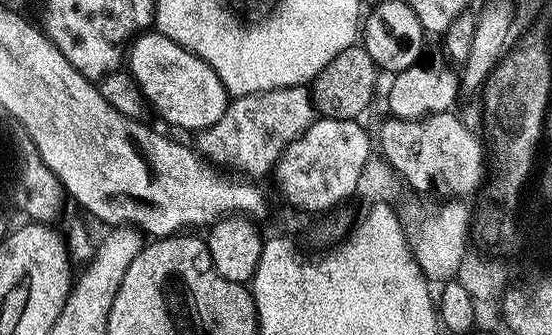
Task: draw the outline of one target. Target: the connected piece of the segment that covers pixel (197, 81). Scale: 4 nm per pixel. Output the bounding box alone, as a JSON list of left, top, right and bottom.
[128,33,228,133]

